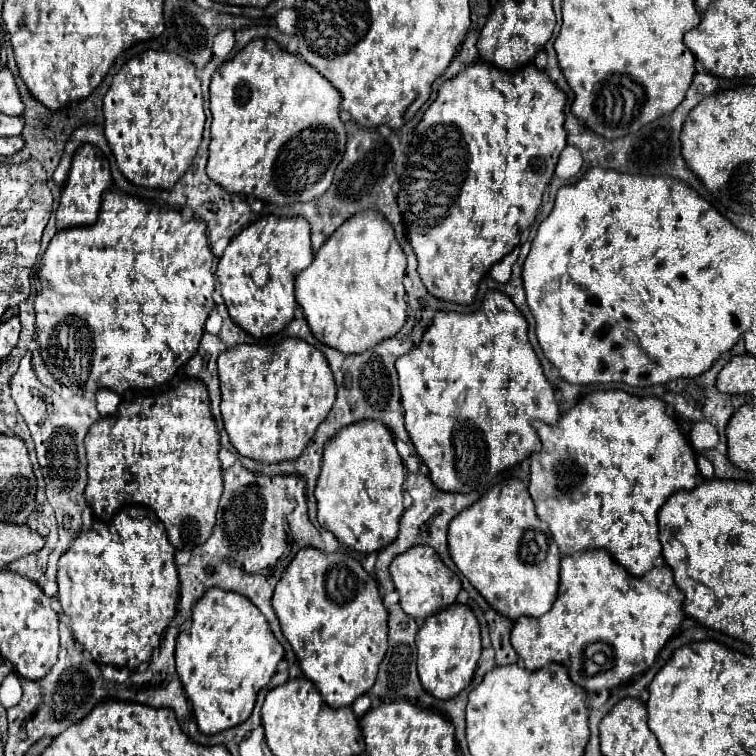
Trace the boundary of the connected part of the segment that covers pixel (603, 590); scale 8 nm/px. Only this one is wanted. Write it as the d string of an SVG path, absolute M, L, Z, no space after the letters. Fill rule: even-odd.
M585 550L561 558L559 592L553 608L541 618L519 618L511 632L511 644L529 670L537 670L545 664L557 662L565 666L569 678L583 690L613 690L651 668L665 642L678 635L685 618L681 602L683 594L677 588L669 566L653 568L645 576L635 578L627 574L625 568L621 568L621 564L617 564L609 556L609 552Z

